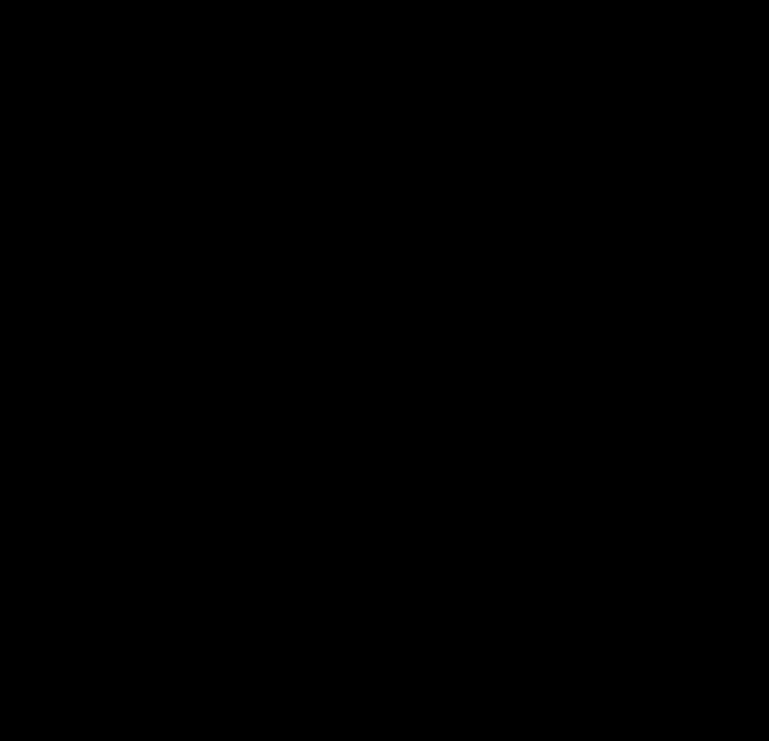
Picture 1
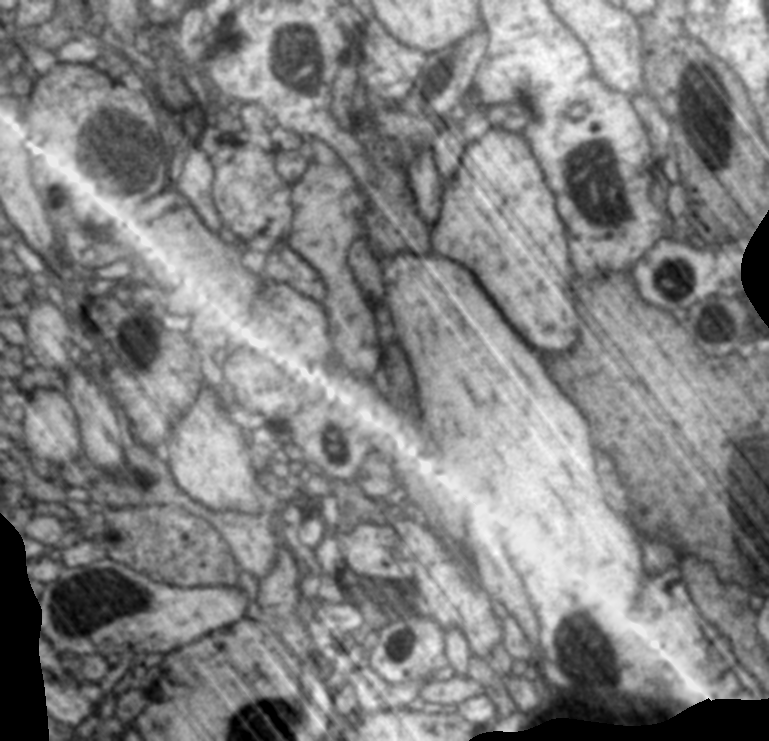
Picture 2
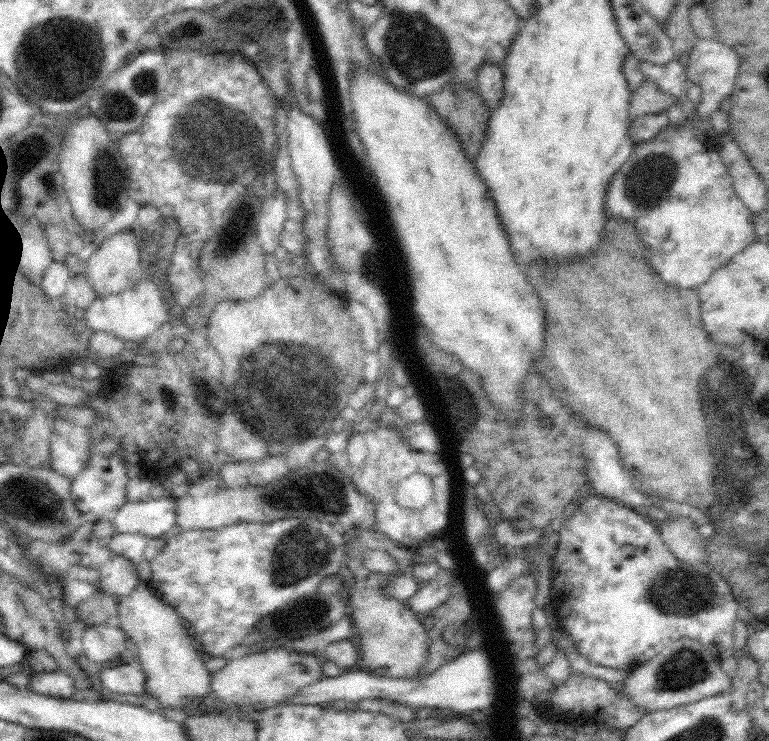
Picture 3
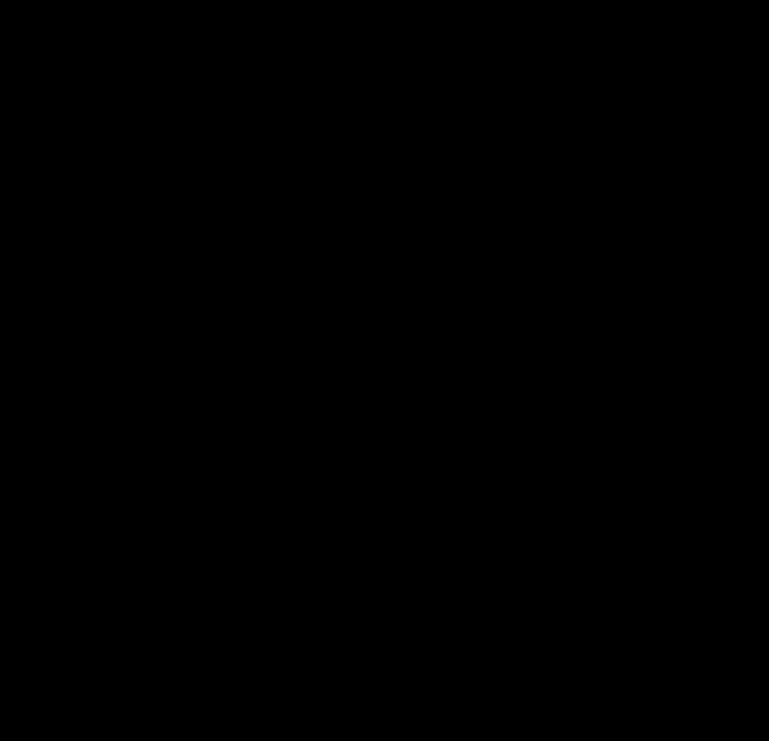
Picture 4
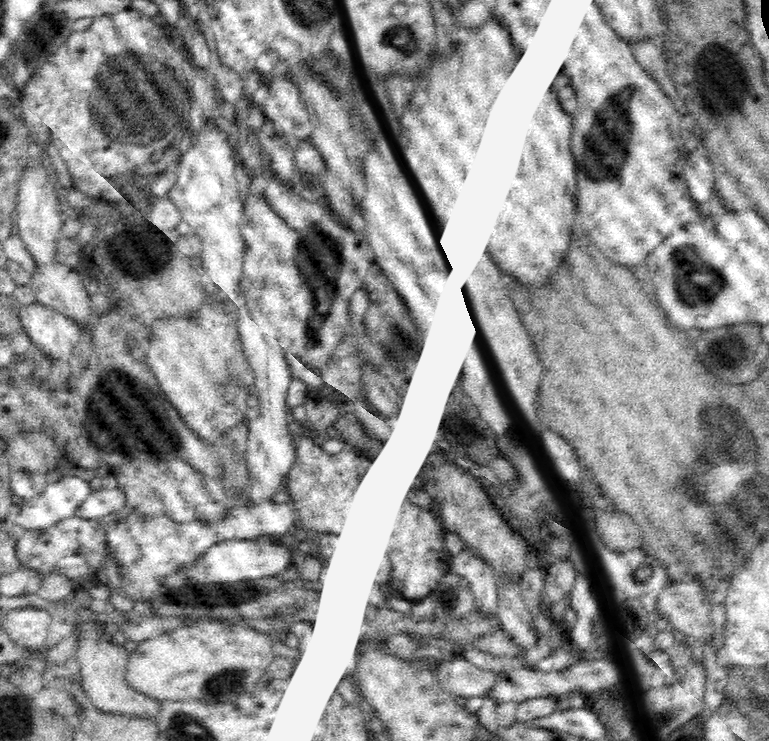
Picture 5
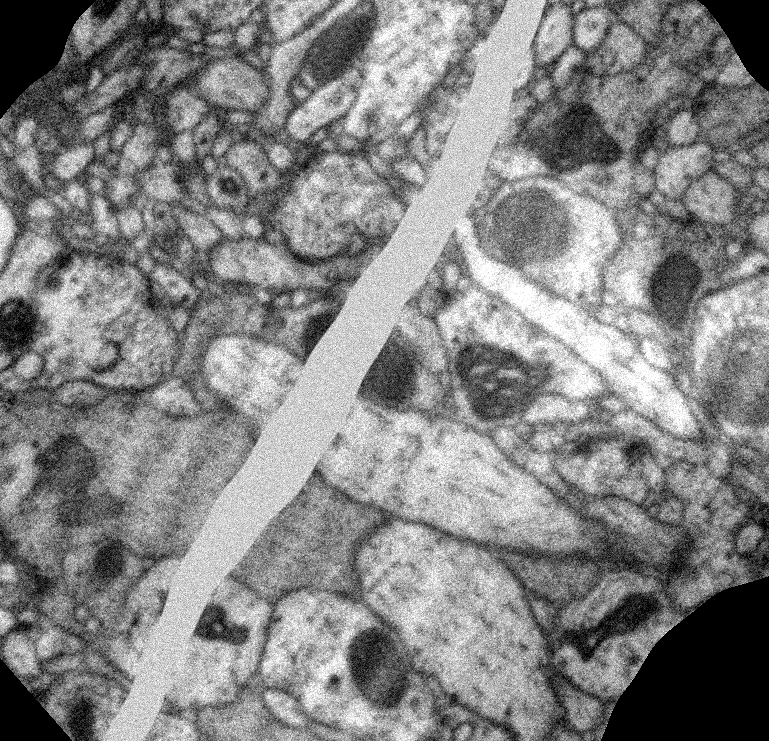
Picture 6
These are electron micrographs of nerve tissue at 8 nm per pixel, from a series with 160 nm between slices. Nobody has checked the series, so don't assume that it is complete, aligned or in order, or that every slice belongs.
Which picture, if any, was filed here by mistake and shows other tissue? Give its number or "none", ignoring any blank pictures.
none

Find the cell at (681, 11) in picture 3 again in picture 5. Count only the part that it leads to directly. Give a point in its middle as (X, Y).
(649, 56)

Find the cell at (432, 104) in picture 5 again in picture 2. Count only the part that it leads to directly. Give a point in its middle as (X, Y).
(498, 219)

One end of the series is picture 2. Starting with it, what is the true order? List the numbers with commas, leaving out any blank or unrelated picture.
2, 5, 6, 3

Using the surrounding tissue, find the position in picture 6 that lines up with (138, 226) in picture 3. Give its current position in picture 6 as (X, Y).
(746, 261)

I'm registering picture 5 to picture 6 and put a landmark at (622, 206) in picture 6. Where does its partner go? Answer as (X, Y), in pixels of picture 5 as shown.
(127, 318)

